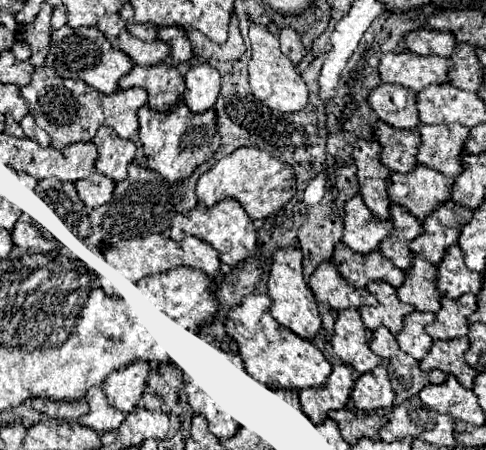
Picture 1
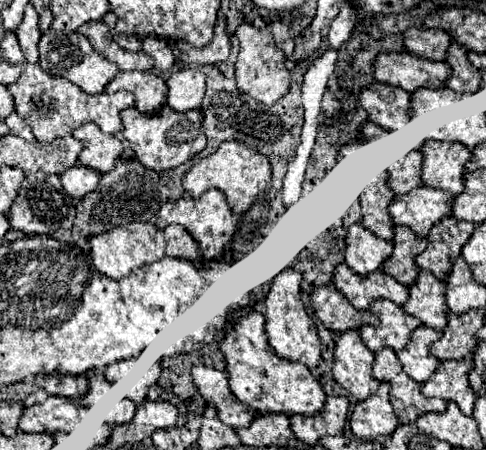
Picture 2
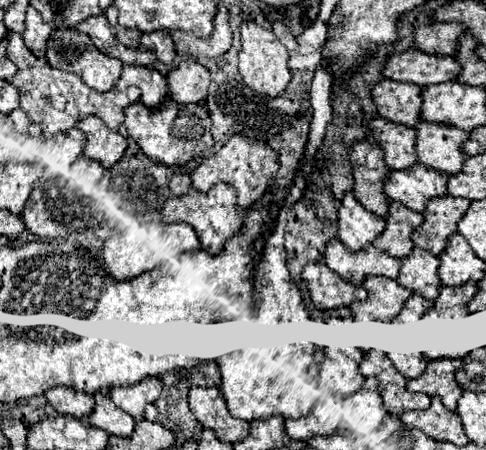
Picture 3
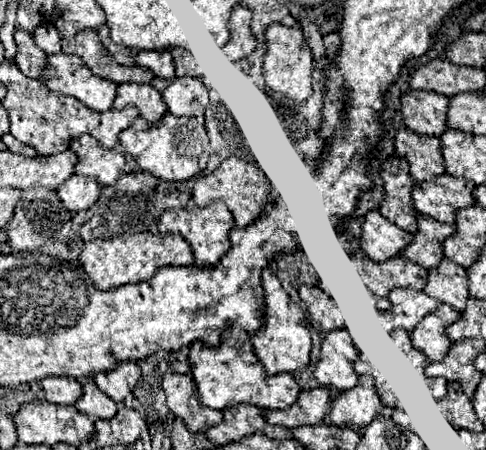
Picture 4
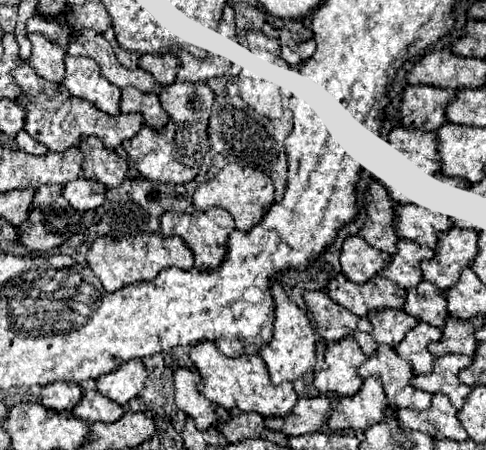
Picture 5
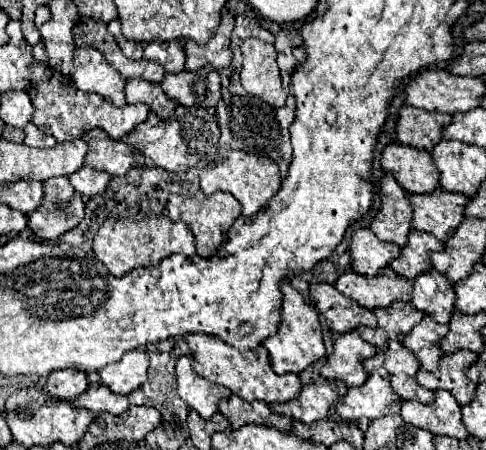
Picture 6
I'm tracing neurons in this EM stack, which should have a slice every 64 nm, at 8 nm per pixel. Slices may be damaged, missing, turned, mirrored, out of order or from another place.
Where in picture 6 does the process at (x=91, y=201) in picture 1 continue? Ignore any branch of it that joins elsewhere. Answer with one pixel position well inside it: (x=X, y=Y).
(x=89, y=182)

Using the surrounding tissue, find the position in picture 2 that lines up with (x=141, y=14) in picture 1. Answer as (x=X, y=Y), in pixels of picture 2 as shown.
(x=122, y=24)

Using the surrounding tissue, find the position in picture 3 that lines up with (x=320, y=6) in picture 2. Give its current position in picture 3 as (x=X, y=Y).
(x=325, y=4)

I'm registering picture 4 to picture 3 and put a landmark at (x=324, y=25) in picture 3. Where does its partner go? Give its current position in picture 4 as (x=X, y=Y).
(x=351, y=26)

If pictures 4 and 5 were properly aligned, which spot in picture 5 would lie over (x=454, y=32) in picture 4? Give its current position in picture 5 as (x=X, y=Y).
(x=452, y=19)

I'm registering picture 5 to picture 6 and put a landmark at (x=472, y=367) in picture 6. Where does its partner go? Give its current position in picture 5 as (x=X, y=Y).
(x=470, y=371)

